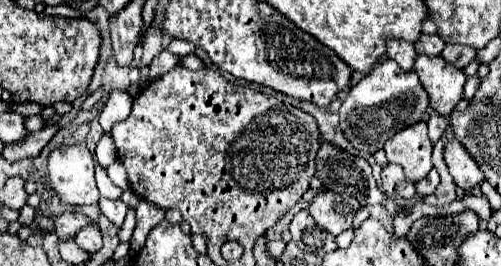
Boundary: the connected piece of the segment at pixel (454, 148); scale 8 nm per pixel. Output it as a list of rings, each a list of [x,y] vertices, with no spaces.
[[[453,138],[445,146],[445,162],[447,162],[447,168],[449,168],[451,176],[455,178],[457,186],[463,190],[473,190],[485,178],[477,166],[477,162],[473,160],[473,156],[469,156],[469,152],[465,152],[463,144],[457,138]]]

